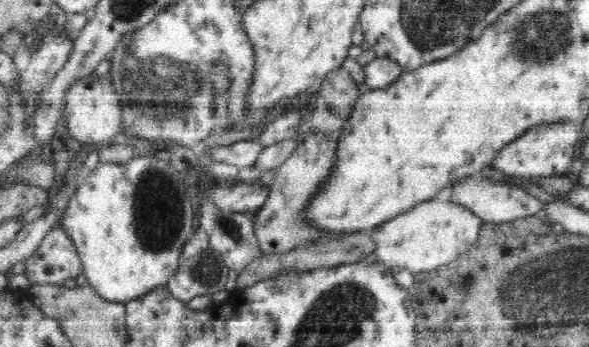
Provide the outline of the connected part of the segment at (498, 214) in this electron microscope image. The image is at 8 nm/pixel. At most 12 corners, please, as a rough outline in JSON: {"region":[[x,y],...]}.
{"region":[[483,176],[452,185],[451,202],[483,222],[540,215],[546,203],[523,187]]}

